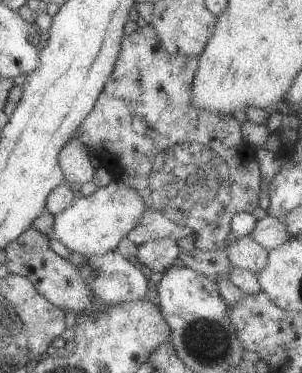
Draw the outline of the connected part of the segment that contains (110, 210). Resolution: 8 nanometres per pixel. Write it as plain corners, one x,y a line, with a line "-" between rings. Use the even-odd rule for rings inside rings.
114,178
108,185
97,188
92,195
75,199
69,207
54,216
51,237
58,239
71,252
84,257
103,255
116,249
119,242
138,224
144,209
145,201
140,193

